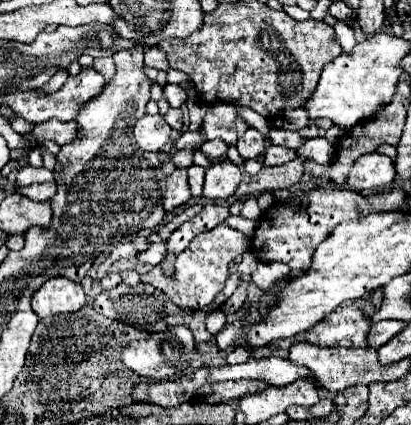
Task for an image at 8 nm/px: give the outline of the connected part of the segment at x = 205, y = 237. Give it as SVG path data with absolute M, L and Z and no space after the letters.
M221 223L211 231L205 231L201 235L197 235L189 247L177 257L175 263L175 277L167 277L161 269L161 265L155 265L149 273L145 273L141 277L143 283L151 283L153 287L157 287L159 291L163 291L171 301L175 301L181 307L187 309L203 309L207 307L215 295L223 289L227 277L229 277L229 263L243 255L245 251L251 249L251 237L243 235L237 229L231 229L229 225Z

